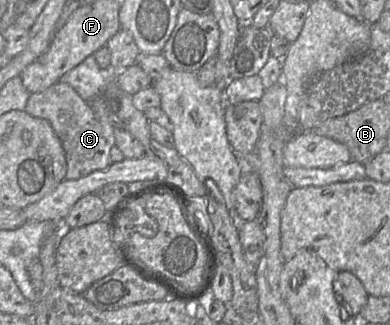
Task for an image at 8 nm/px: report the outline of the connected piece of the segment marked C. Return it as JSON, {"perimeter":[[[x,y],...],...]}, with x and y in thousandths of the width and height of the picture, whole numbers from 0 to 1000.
{"perimeter":[[[146,252],[108,283],[77,289],[64,345],[85,360],[121,369],[151,422],[172,502],[167,551],[205,551],[287,502],[282,462],[295,446],[295,394],[259,372],[179,262]]]}

